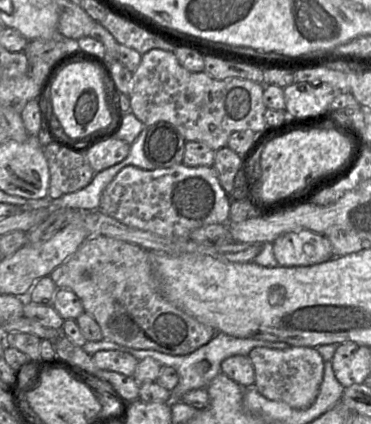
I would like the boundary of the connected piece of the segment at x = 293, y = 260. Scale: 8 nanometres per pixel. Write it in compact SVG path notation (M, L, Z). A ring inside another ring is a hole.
M310 230L283 234L272 246L275 259L282 267L309 266L333 258L329 240Z

